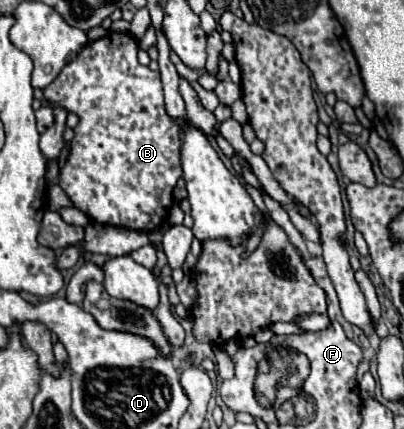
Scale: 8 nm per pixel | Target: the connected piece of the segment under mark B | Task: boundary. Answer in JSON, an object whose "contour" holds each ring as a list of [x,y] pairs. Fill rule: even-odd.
{"contour":[[[109,32],[107,36],[89,42],[45,88],[45,100],[79,116],[79,124],[73,128],[75,136],[71,140],[67,164],[59,174],[59,186],[67,192],[73,206],[99,224],[151,232],[167,220],[173,204],[173,188],[181,178],[181,128],[187,120],[179,118],[173,122],[173,118],[169,118],[159,72],[141,66],[137,62],[137,50],[135,38],[127,32]]]}

